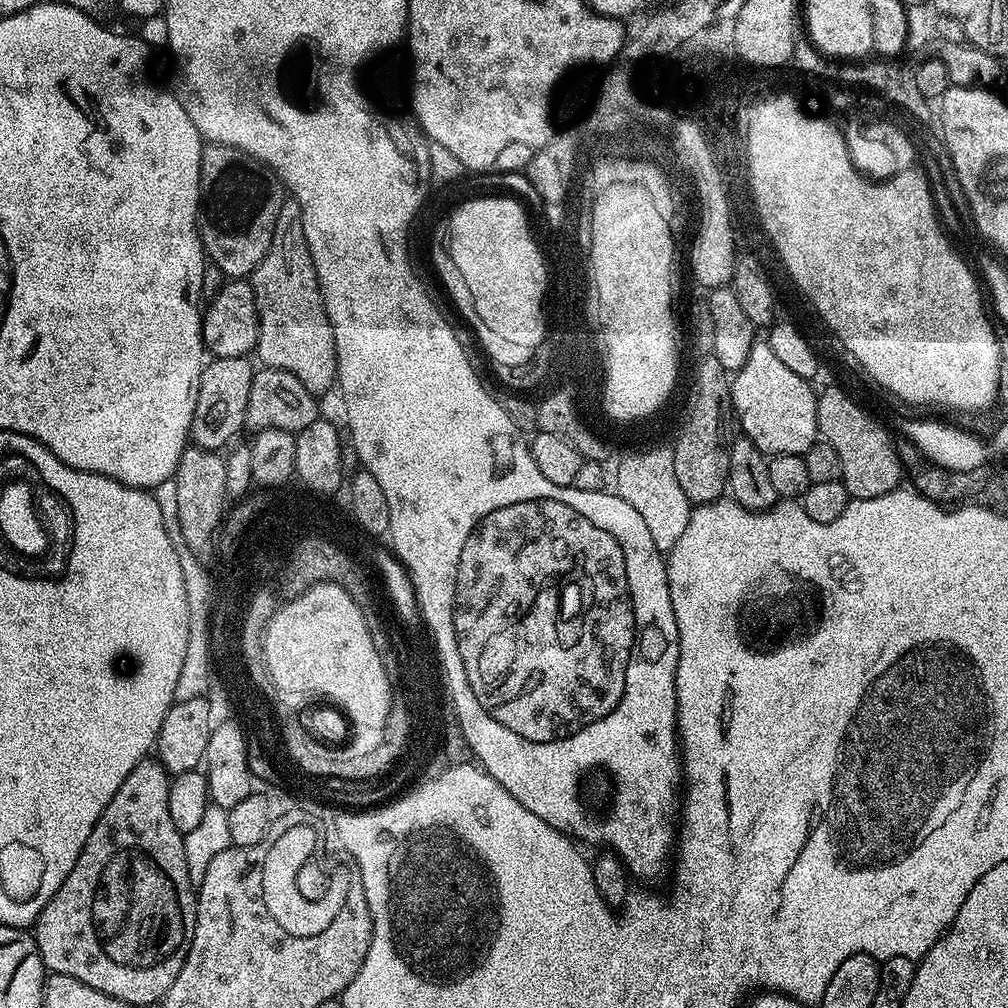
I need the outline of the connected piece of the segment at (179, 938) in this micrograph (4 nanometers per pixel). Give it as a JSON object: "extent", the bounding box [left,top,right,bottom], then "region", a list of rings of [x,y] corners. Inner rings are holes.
{"extent":[34,758,196,1006],"region":[[[145,758],[136,763],[134,770],[130,770],[130,774],[126,774],[126,782],[122,782],[122,786],[118,786],[114,798],[110,798],[110,806],[106,806],[106,810],[102,810],[102,818],[98,818],[94,830],[90,830],[90,838],[86,838],[86,846],[82,846],[82,854],[78,854],[78,862],[74,862],[74,870],[70,870],[70,874],[66,874],[66,882],[62,882],[62,886],[58,886],[54,898],[50,898],[50,902],[46,902],[46,906],[40,911],[40,916],[34,925],[36,945],[45,969],[49,973],[70,974],[70,978],[78,978],[78,982],[86,982],[86,986],[94,986],[94,990],[102,990],[102,994],[110,994],[110,998],[122,998],[122,1002],[130,1002],[134,1006],[140,1006],[140,1004],[159,1005],[170,990],[170,986],[174,986],[174,978],[178,978],[194,938],[196,892],[186,866],[184,833],[178,830],[178,826],[174,826],[174,818],[170,818],[169,783],[170,774],[161,766],[159,760]]]}

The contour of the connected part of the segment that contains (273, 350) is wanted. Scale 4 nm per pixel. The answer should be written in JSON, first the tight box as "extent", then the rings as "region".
{"extent":[250,199,336,397],"region":[[[285,199],[282,210],[278,210],[278,222],[274,222],[274,238],[270,238],[270,250],[258,262],[253,270],[250,283],[256,295],[256,313],[260,316],[260,329],[256,339],[255,355],[260,355],[260,364],[265,368],[286,370],[306,386],[313,396],[323,397],[323,392],[333,391],[336,384],[336,347],[334,330],[328,321],[328,315],[322,302],[314,262],[306,246],[306,234],[302,230],[302,214],[298,202]]]}

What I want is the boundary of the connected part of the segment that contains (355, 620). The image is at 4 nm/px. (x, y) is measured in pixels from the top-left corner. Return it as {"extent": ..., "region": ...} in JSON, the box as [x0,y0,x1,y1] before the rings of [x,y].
{"extent":[262,584,394,724],"region":[[[315,584],[307,588],[301,596],[291,597],[281,603],[268,619],[262,631],[265,665],[269,678],[281,693],[292,688],[316,688],[316,692],[328,692],[336,696],[360,724],[384,724],[387,714],[394,707],[392,701],[393,681],[383,668],[381,649],[372,636],[366,618],[355,599],[341,584]]]}

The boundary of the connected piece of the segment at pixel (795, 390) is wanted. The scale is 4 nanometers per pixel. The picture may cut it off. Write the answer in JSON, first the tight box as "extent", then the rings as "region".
{"extent":[731,342,818,456],"region":[[[766,342],[753,344],[748,360],[731,377],[731,411],[740,423],[739,431],[758,450],[768,456],[794,454],[803,456],[818,439],[816,398],[813,385],[798,378],[775,356]]]}

